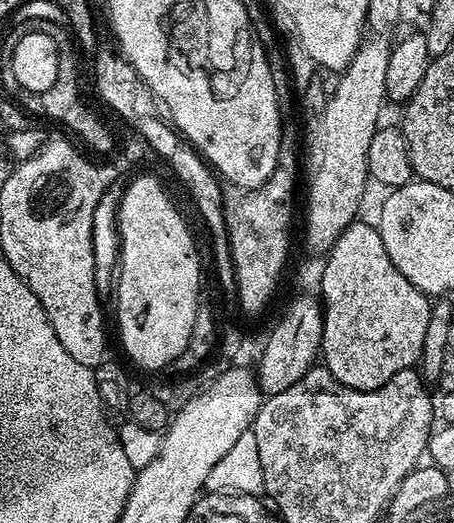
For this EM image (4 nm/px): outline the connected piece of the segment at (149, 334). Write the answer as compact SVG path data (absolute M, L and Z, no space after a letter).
M144 175L124 188L124 199L119 210L119 262L118 282L114 287L116 319L120 322L120 343L124 351L140 367L156 371L159 367L175 364L186 349L190 333L194 329L196 308L202 302L200 296L200 255L196 243L180 216L180 211L168 200L164 187L156 179Z

